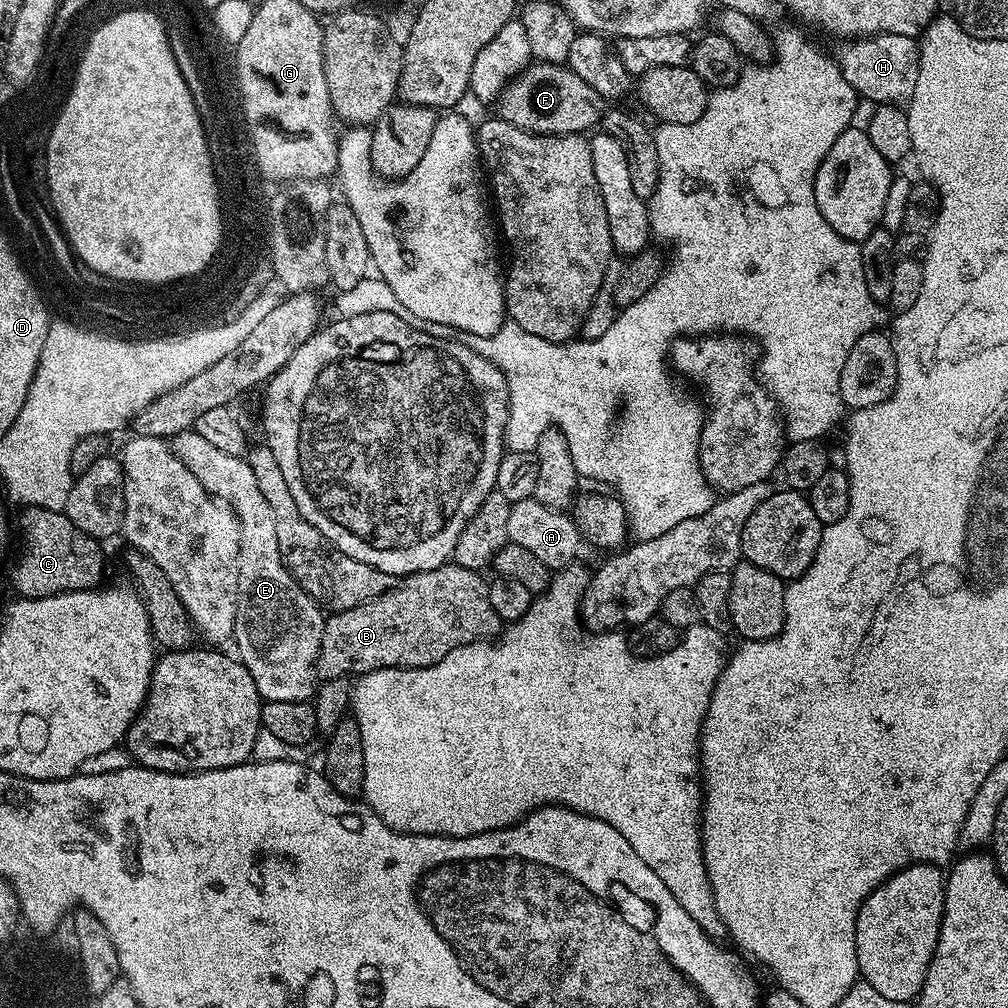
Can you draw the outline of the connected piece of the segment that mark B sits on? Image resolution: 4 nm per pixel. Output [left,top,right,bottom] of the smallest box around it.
[317,562,502,680]

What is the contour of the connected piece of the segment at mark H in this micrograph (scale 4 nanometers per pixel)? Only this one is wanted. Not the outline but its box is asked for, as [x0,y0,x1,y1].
[838,34,920,105]

